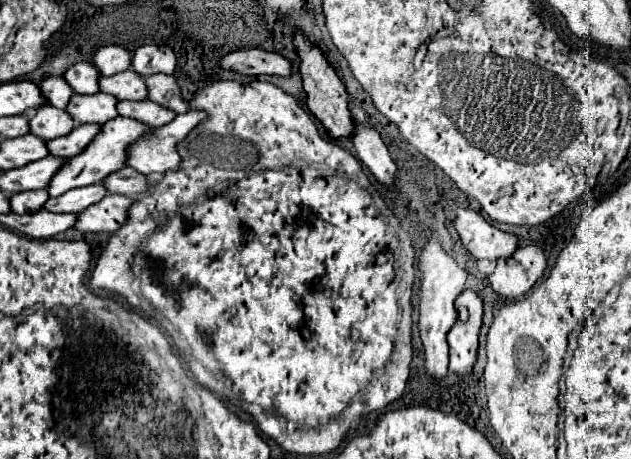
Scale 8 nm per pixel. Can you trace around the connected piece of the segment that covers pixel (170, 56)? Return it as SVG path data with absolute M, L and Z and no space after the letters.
M140 46L134 52L132 68L142 76L158 72L172 74L176 68L176 54L170 46Z

